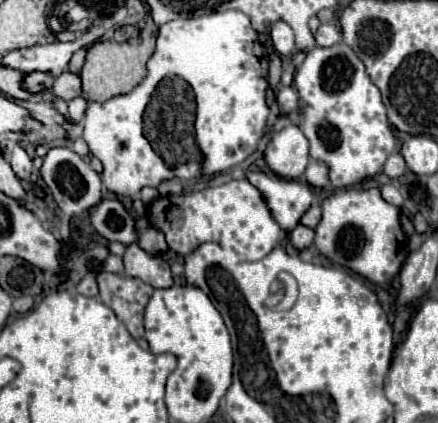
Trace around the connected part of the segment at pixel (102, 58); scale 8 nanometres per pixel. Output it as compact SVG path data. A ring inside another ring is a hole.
M146 27L140 35L128 39L128 43L116 41L96 41L86 51L86 61L80 71L84 99L86 101L108 101L110 97L130 93L146 77L146 61L154 53L158 27ZM120 73L120 75L116 75Z

